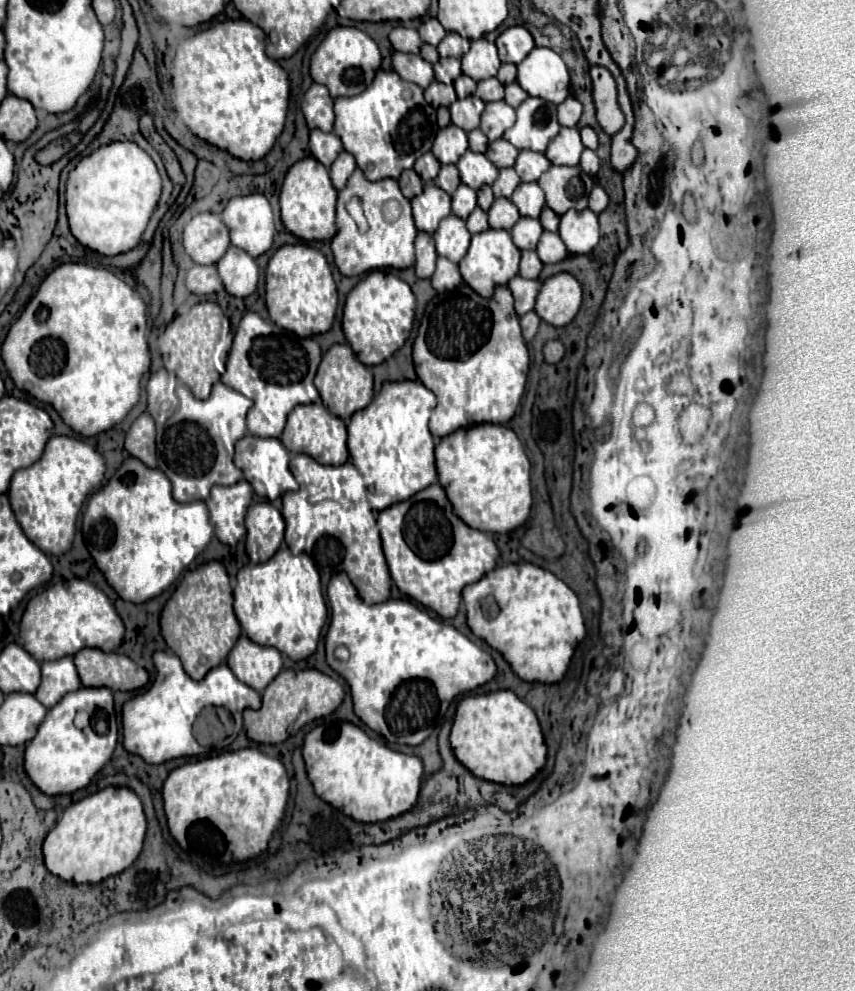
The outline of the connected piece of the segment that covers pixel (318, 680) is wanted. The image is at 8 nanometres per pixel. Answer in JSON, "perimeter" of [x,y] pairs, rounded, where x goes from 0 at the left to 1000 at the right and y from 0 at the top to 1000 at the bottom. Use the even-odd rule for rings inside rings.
{"perimeter":[[[333,674],[324,680],[324,684],[308,696],[308,712],[303,716],[287,716],[287,739],[291,747],[308,751],[326,751],[343,743],[357,731],[387,720],[401,708],[401,694],[387,682],[359,674],[359,676],[340,676]]]}

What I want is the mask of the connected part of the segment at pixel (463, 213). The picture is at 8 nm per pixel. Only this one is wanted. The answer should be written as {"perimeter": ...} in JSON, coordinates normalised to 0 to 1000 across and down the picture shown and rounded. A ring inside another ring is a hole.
{"perimeter":[[[539,186],[530,194],[527,204],[530,204],[530,216],[537,218],[537,220],[542,220],[542,222],[546,222],[546,218],[551,216],[551,212],[556,212],[556,208],[558,208],[558,196],[546,186]]]}

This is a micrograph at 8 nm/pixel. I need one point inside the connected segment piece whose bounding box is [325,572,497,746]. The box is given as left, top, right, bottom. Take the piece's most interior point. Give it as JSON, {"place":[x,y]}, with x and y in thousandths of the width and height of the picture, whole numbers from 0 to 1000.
{"place":[474,674]}

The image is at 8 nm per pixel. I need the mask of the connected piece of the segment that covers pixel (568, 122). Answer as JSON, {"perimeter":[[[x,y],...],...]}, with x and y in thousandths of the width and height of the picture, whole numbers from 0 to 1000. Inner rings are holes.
{"perimeter":[[[665,97],[661,103],[654,105],[654,125],[656,127],[665,127],[665,129],[673,129],[677,119],[680,119],[680,103],[670,97]]]}

